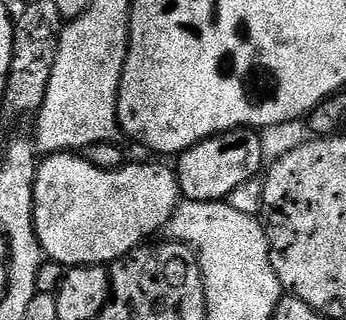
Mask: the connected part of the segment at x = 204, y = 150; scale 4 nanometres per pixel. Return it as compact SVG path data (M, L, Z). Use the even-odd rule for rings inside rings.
M232 129L186 149L176 158L175 164L182 198L186 201L224 201L229 198L231 191L235 191L235 187L239 187L239 183L247 183L252 177L258 176L266 164L261 137L262 134L255 129Z

